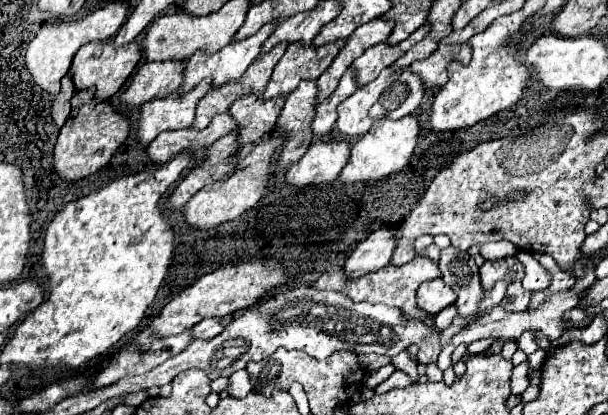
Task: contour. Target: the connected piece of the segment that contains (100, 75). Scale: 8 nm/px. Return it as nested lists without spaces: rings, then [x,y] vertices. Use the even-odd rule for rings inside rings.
[[[111,39],[107,41],[93,41],[89,45],[83,45],[73,61],[71,61],[71,79],[73,79],[73,85],[77,91],[81,89],[95,89],[95,101],[107,101],[111,95],[115,95],[119,91],[119,87],[125,83],[125,79],[133,73],[135,65],[139,63],[141,59],[141,51],[139,51],[139,45],[137,43],[129,43],[129,45],[123,45],[119,49],[115,49],[111,45]]]

